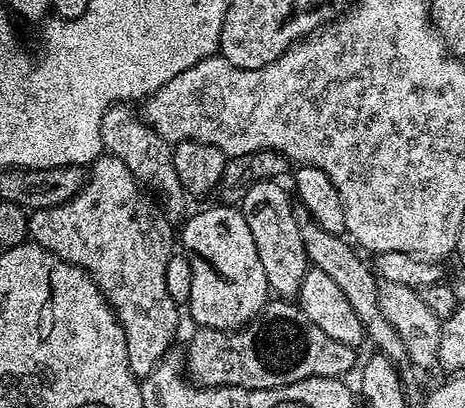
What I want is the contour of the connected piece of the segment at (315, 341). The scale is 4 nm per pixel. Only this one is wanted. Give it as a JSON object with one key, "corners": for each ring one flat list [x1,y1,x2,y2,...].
{"corners":[[270,300,258,314,238,330,213,330,207,326,195,329,184,349,184,366,189,381,196,386,231,386,245,390,275,390,278,386,296,384,309,378,342,378,354,366,355,347,340,344,322,332,305,315,301,306,290,300]]}

